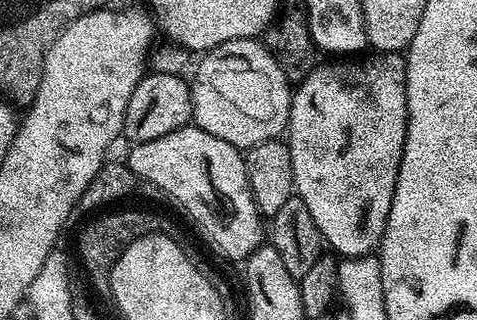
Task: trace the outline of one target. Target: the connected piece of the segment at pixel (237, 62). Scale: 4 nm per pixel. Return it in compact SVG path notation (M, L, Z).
M257 38L233 39L205 52L199 59L202 60L190 88L194 102L193 126L239 149L277 139L287 130L292 83L286 79L284 69L266 48L265 42Z

